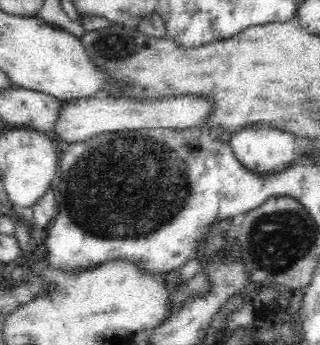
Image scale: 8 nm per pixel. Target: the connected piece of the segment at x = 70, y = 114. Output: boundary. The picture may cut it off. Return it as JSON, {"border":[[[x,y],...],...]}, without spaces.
{"border":[[[203,96],[164,97],[154,101],[131,100],[127,97],[92,97],[63,102],[60,116],[50,134],[61,146],[83,143],[103,133],[137,129],[197,129],[212,118],[212,100]]]}

